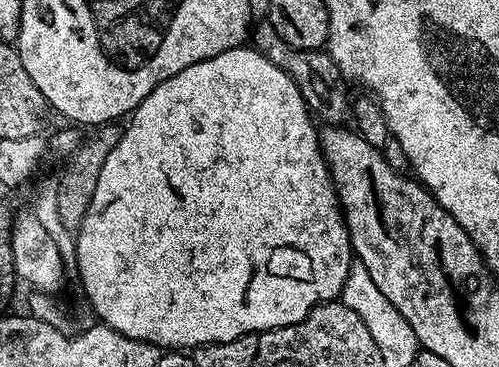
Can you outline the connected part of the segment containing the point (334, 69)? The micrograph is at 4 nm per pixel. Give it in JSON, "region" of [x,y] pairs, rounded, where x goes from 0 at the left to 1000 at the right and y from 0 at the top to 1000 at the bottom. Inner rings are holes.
{"region":[[[535,52],[523,54],[523,68],[519,68],[521,60],[503,82],[503,120],[527,155],[541,161],[541,172],[549,172],[549,183],[573,193],[573,204],[581,204],[581,215],[589,215],[605,270],[643,332],[659,341],[689,341],[701,319],[701,262],[697,264],[701,232],[681,199],[677,172],[669,172],[665,153],[649,134],[581,128],[573,117],[573,106],[565,106],[565,95],[557,95],[557,84],[549,84],[549,74]]]}

